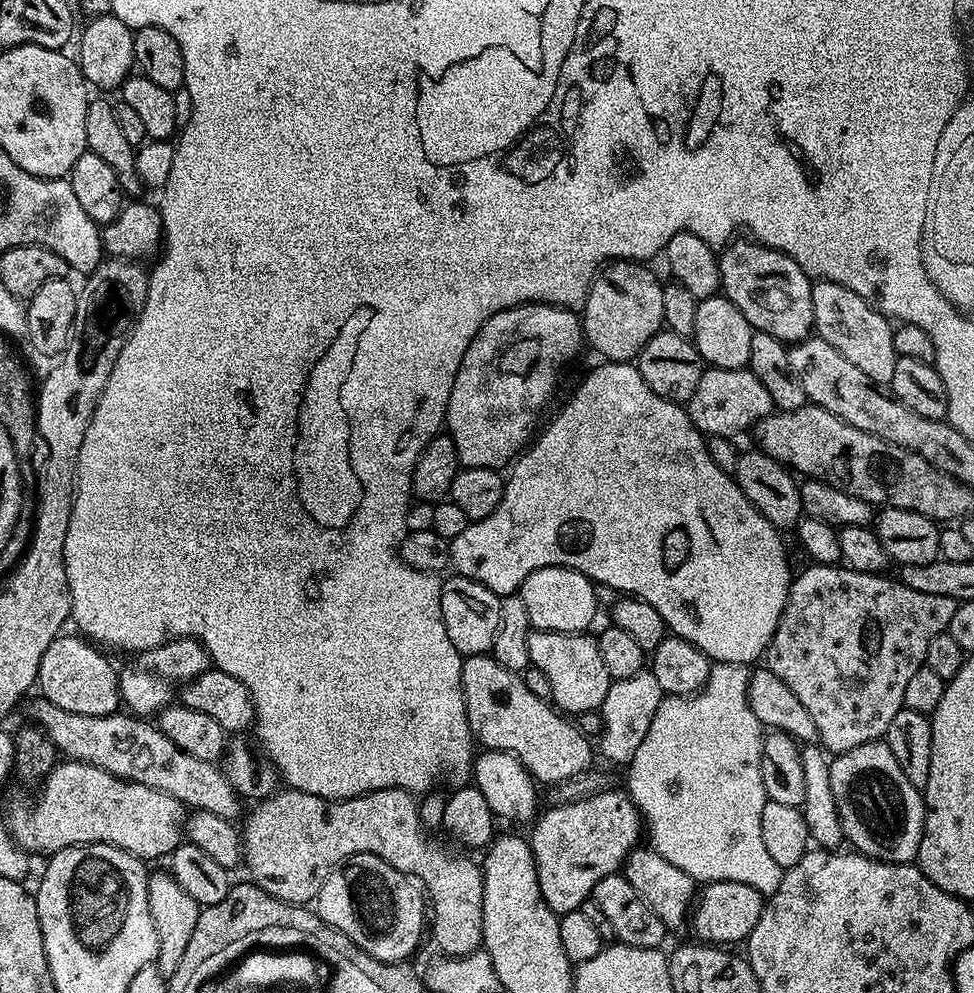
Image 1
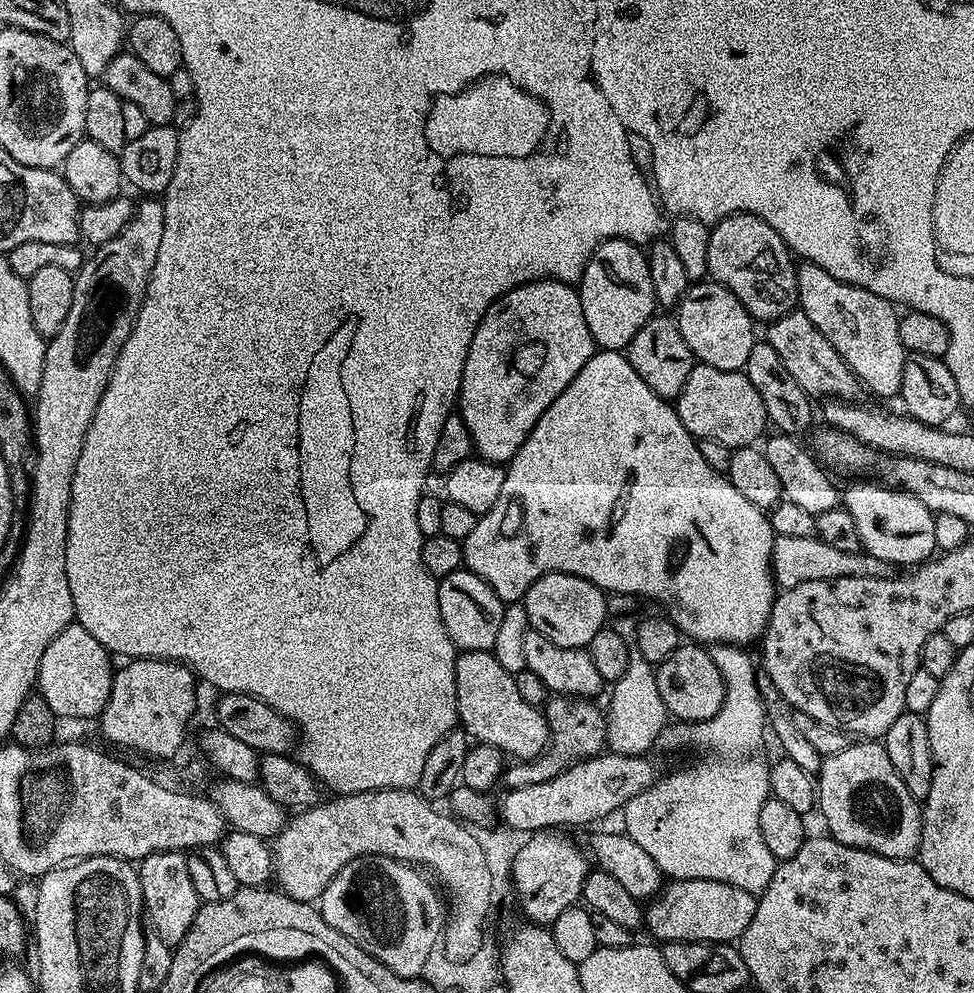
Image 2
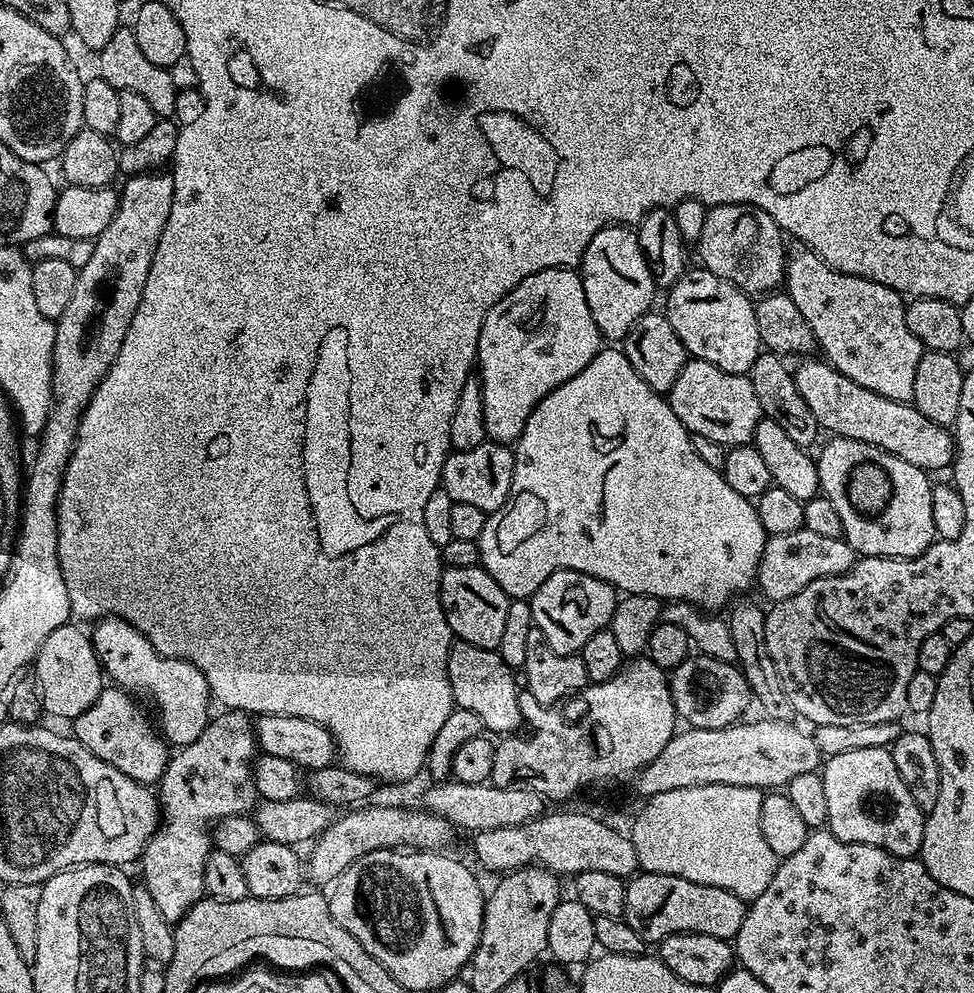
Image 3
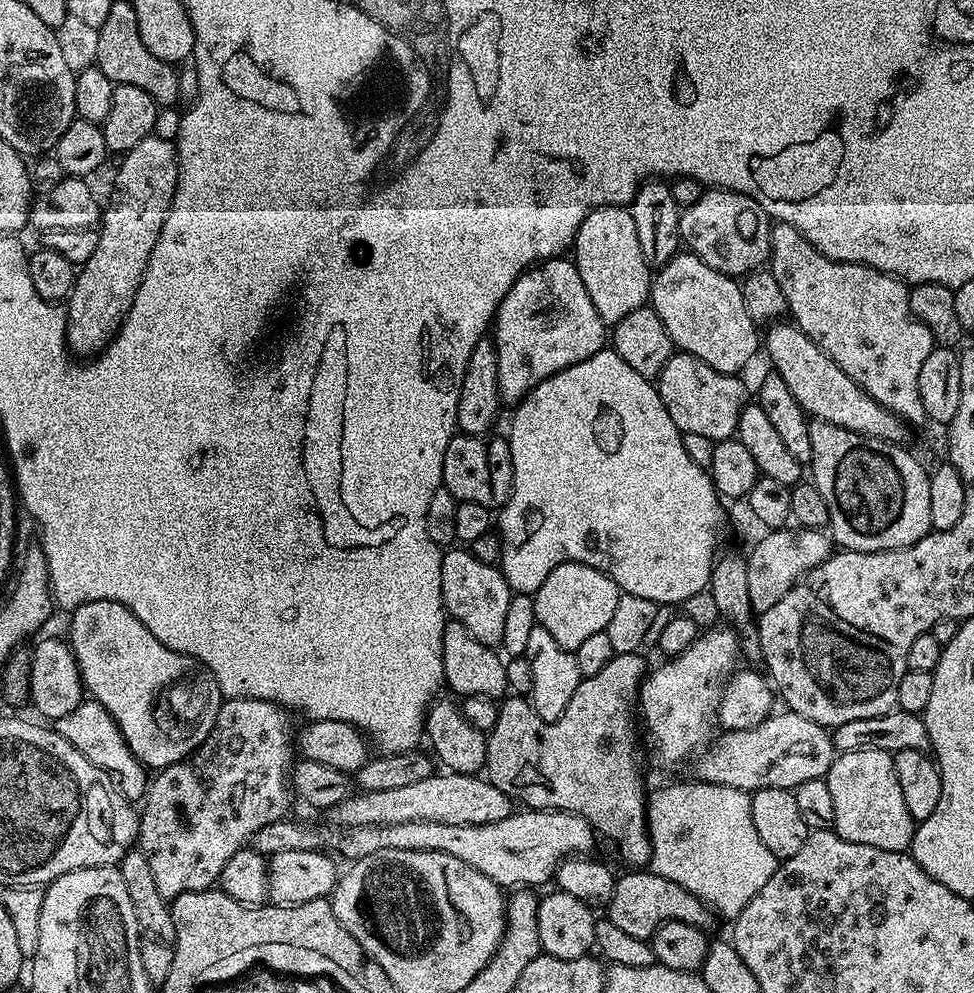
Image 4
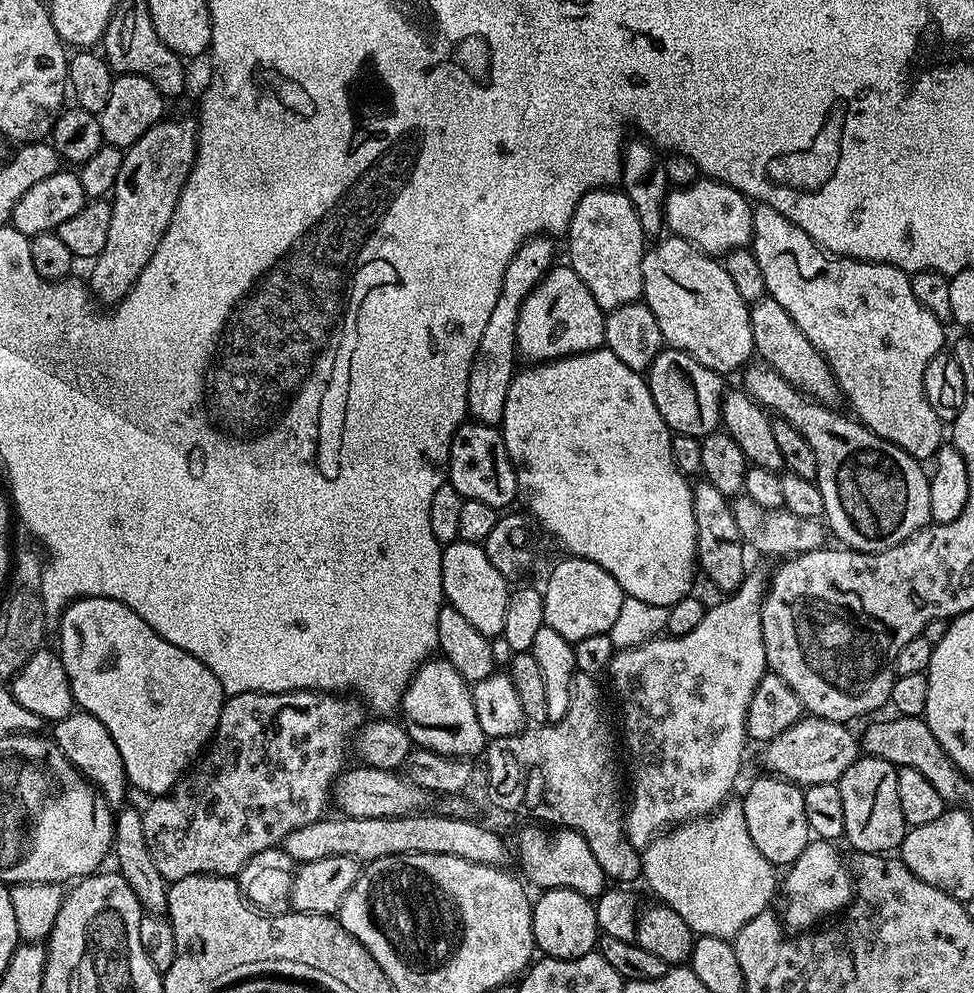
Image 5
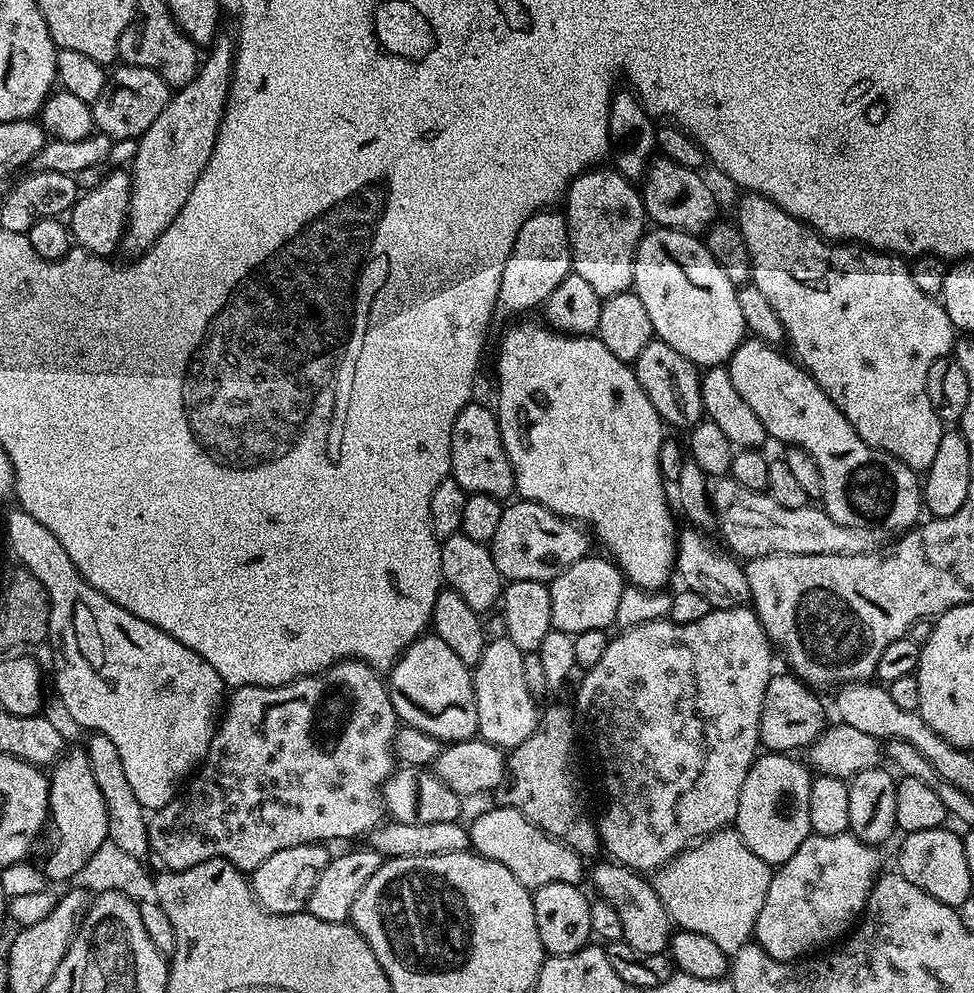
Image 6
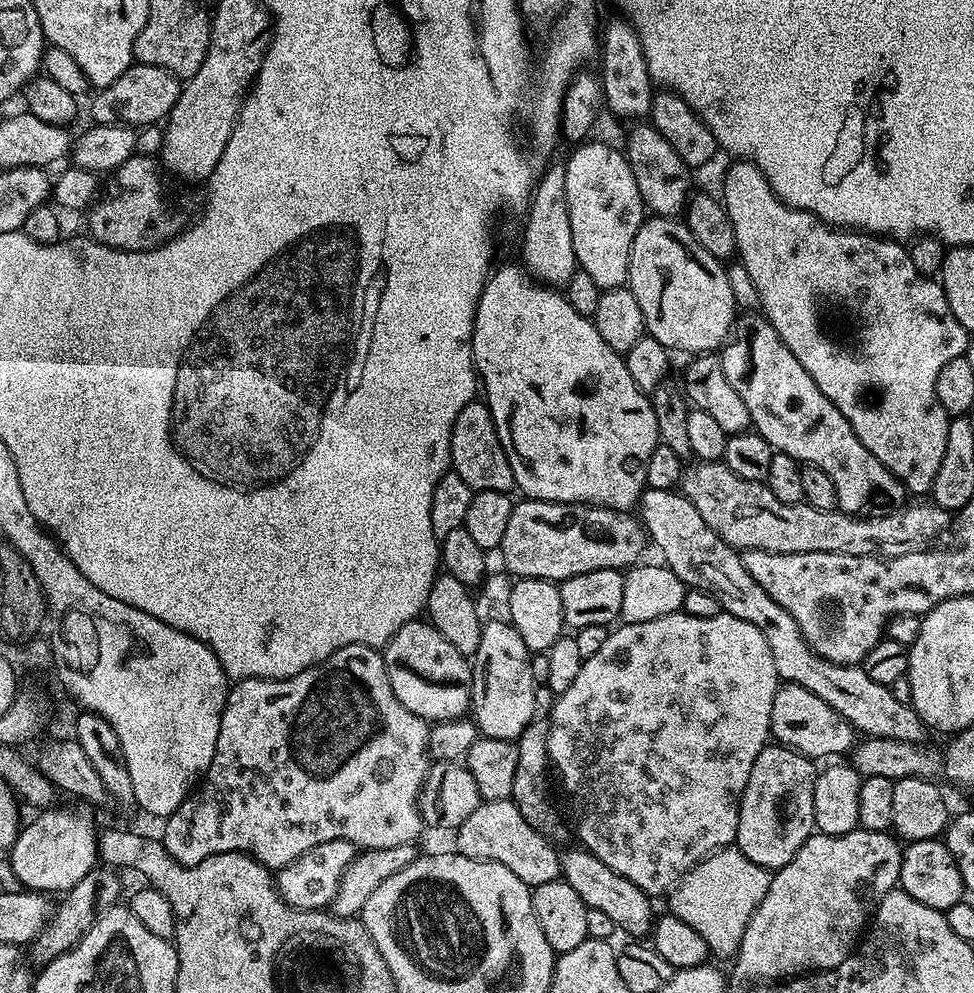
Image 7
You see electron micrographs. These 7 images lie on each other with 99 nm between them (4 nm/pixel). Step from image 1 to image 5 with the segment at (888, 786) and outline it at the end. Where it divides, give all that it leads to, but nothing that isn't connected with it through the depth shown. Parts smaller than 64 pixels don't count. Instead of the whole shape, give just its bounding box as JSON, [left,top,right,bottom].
[838,755,906,854]

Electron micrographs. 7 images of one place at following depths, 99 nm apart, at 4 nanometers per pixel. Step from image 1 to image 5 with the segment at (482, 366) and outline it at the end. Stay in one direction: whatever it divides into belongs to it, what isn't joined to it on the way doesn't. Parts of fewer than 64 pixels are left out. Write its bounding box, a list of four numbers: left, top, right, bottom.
[516,266,604,362]

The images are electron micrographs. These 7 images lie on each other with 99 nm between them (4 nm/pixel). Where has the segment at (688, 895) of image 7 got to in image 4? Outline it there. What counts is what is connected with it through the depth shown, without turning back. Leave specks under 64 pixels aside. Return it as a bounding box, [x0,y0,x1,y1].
[646,783,778,918]

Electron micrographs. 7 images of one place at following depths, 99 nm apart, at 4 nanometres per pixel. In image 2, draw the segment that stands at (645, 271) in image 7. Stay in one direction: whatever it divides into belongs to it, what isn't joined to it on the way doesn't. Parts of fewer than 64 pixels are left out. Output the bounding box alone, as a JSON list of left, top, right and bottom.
[674,282,758,371]

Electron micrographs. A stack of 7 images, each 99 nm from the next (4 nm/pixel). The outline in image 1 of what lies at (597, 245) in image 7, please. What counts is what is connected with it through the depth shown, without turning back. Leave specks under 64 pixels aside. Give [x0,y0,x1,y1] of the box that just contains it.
[582,260,665,361]

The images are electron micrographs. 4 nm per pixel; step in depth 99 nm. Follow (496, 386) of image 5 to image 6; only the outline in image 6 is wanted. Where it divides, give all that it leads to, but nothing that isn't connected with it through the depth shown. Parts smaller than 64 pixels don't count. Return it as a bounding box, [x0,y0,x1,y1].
[495,210,572,316]

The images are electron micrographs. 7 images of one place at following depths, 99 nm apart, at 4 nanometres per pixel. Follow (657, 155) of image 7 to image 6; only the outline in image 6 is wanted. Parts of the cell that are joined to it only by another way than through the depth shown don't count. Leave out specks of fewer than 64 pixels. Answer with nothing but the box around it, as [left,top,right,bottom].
[642,158,717,234]

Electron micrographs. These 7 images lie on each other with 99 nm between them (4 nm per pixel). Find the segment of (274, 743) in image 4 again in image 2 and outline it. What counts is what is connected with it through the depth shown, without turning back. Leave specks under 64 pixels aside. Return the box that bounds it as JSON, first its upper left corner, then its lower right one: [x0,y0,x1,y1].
[138,852,202,946]

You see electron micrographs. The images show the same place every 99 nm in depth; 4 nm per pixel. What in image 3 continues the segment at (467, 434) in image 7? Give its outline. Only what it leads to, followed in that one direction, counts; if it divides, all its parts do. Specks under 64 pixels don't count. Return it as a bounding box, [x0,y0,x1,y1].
[440,442,516,514]

